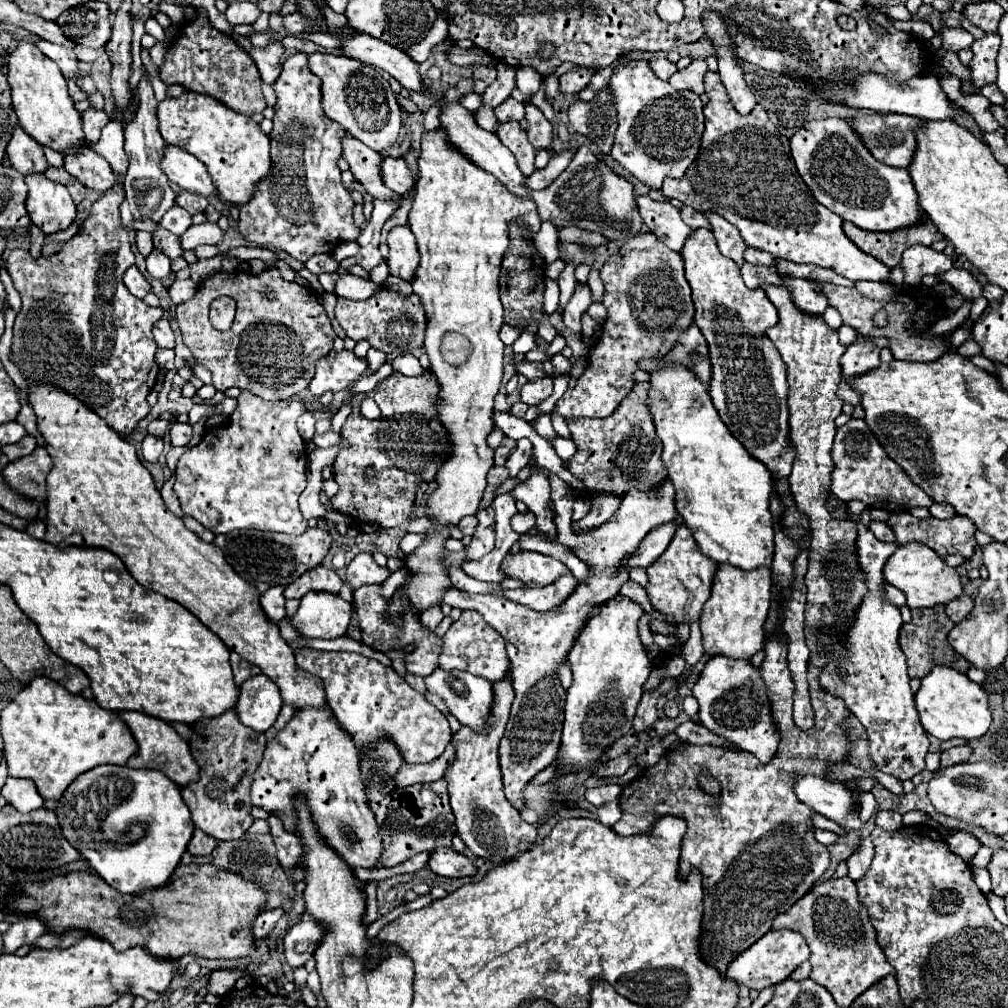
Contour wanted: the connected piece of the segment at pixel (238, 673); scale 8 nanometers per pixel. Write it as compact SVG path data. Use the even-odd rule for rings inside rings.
M231 651L231 667L233 667L233 677L235 677L235 685L239 687L243 681L247 681L249 677L259 675L259 667L247 663L245 659L241 659L235 651Z

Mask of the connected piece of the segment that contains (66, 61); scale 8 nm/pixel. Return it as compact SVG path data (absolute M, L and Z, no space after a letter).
M43 39L37 41L37 47L49 59L53 59L59 65L59 69L63 71L67 81L73 81L73 83L77 83L81 87L81 75L79 75L79 67L77 67L79 61L77 61L77 55L75 55L73 49L67 49L67 47L61 47L61 45L53 45L53 43L43 41Z

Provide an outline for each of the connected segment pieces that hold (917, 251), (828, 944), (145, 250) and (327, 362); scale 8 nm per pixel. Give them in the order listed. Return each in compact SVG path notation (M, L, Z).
M913 245L903 253L899 265L905 275L901 289L911 289L921 285L921 279L925 275L937 275L949 271L953 267L953 261L951 257L945 257L943 253L937 253L931 247Z
M851 877L817 883L789 911L777 915L773 927L799 931L807 939L811 949L809 963L813 967L811 979L823 985L839 1007L849 1007L871 985L883 977L895 975L895 969L887 963L881 947L877 945L877 935L875 927L871 927L869 911L859 903L859 893Z
M137 231L135 243L137 243L137 249L139 249L139 253L141 253L143 257L147 257L147 255L155 249L155 245L153 245L153 235L147 233L147 231Z
M351 351L335 353L321 357L317 361L315 377L309 383L309 391L313 395L323 395L325 391L341 391L355 385L355 381L367 371L367 361L359 359Z

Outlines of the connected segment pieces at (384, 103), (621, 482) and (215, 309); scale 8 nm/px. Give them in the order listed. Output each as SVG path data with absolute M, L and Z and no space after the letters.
M333 53L309 55L309 69L323 81L323 109L327 117L341 123L349 135L379 153L395 145L401 131L401 107L389 81L377 69Z
M635 383L633 391L621 401L613 415L605 419L575 419L567 423L577 453L565 463L565 467L585 483L587 491L625 495L631 487L647 491L665 479L667 469L661 461L661 441L655 435L655 425L647 407L649 389L649 383Z
M223 295L211 303L211 323L219 331L229 331L231 323L235 319L235 299Z

